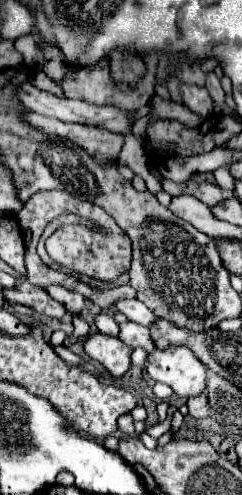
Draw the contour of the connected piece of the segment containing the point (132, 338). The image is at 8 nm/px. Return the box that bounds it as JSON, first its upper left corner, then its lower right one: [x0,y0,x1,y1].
[120,322,156,352]

